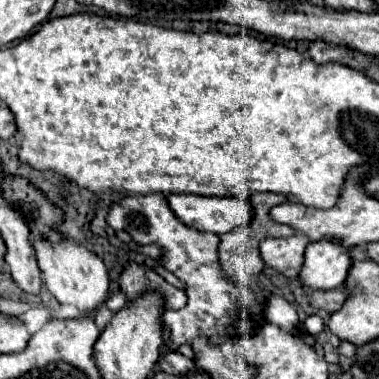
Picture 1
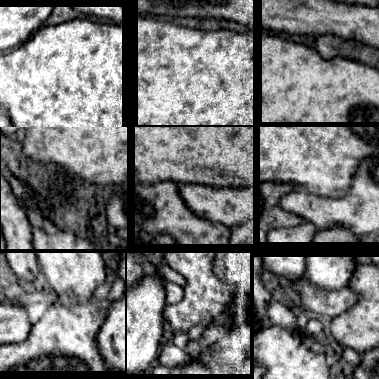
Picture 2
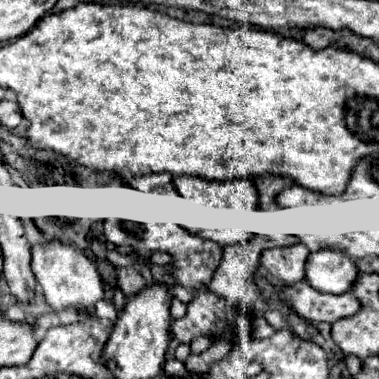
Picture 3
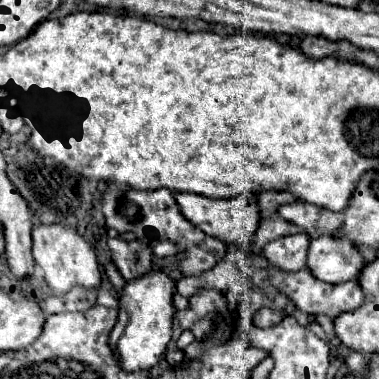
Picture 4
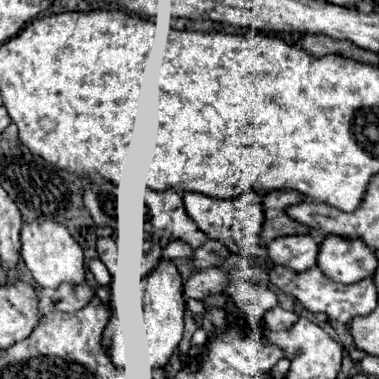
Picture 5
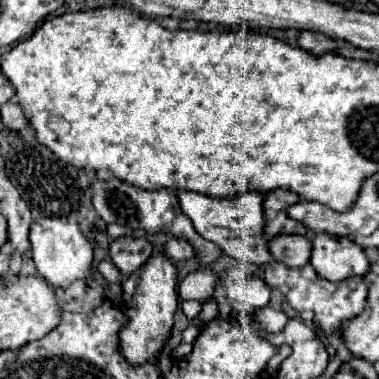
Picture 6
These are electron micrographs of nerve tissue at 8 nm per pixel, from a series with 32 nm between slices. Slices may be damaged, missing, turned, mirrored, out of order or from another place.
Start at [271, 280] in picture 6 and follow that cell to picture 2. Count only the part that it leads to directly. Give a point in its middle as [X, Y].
[332, 303]

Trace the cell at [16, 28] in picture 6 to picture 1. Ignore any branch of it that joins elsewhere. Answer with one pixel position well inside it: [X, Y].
[13, 11]

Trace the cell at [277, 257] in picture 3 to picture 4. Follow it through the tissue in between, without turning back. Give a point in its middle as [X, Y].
[289, 254]

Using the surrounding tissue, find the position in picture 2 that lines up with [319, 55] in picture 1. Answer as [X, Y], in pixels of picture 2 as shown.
[328, 51]

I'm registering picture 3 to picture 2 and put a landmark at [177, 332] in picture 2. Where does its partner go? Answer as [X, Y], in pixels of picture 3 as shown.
[179, 348]

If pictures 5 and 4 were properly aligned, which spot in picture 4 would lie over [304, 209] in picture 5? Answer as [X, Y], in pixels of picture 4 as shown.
[298, 209]

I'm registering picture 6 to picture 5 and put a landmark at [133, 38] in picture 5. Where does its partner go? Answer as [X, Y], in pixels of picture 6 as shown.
[138, 38]

